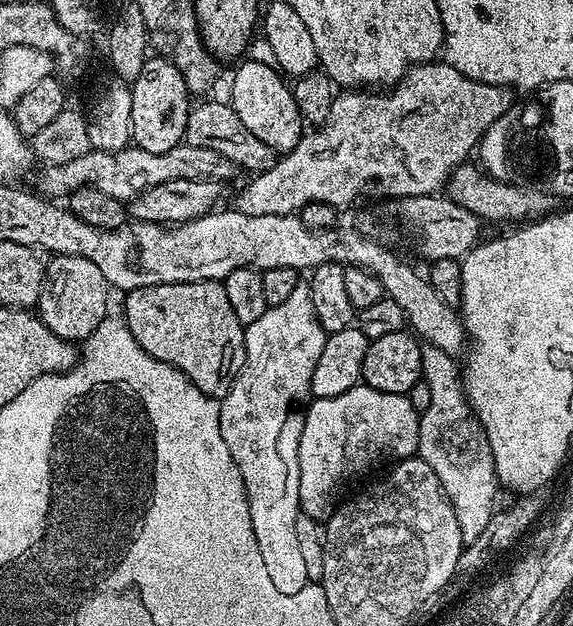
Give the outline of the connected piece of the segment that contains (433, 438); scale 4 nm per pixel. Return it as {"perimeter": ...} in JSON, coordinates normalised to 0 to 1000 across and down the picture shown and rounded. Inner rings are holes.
{"perimeter":[[[752,553],[736,554],[736,605],[750,617],[750,649],[733,660],[729,728],[764,757],[764,770],[799,827],[806,859],[818,866],[834,859],[867,810],[869,768],[855,706],[810,634],[805,583],[789,575],[794,573],[787,564]]]}

